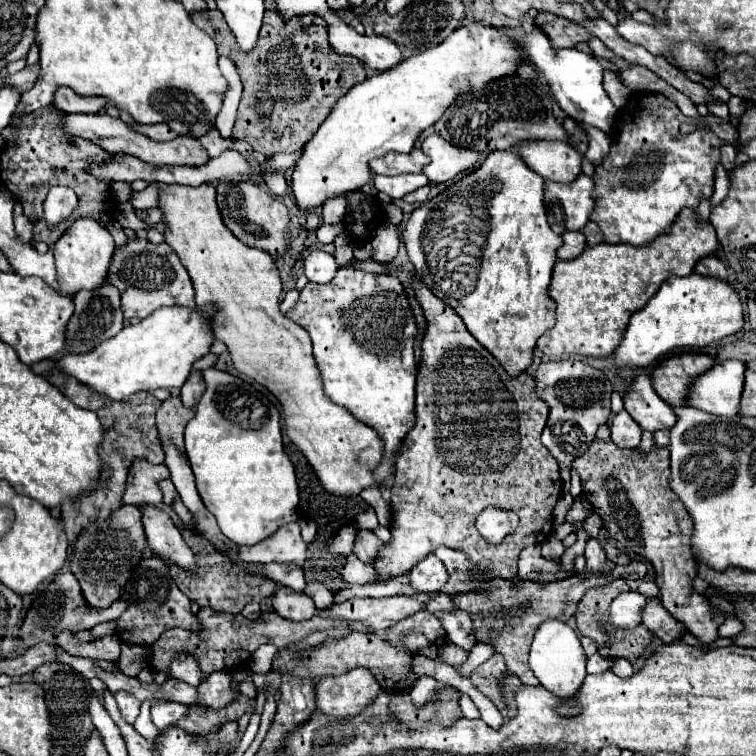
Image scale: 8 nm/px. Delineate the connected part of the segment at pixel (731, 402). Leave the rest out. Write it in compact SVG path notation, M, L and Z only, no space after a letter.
M729 359L717 363L707 375L697 377L691 385L687 405L719 417L737 417L743 393L743 373L745 365L741 361Z

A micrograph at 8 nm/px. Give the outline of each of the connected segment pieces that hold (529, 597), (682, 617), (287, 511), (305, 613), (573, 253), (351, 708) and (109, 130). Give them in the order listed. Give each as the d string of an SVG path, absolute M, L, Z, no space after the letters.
M631 561L627 565L617 565L609 573L575 573L567 579L561 581L551 581L551 583L537 583L537 581L511 581L511 579L491 579L489 589L481 593L459 593L451 595L453 605L459 611L465 611L475 627L475 637L477 643L487 643L491 645L497 653L505 657L507 671L517 675L521 683L527 685L537 685L537 677L529 669L527 655L529 655L529 643L533 637L533 631L541 621L547 617L557 617L561 621L573 618L577 611L577 603L581 601L583 593L589 587L595 585L605 585L609 579L623 577L623 579L641 579L647 573L645 563L641 561Z
M595 439L587 453L573 461L573 469L581 475L583 495L591 501L597 515L601 515L609 537L617 539L619 545L633 557L647 559L655 569L655 583L661 591L663 607L685 625L685 629L697 637L701 645L711 645L719 639L717 627L725 621L723 613L713 613L713 605L693 589L693 577L697 575L697 563L693 563L693 555L689 555L689 535L691 535L691 519L681 507L681 501L673 495L669 487L669 449L653 447L647 455L639 455L637 449L619 449L611 439Z
M205 369L201 373L207 389L197 405L195 417L185 427L185 453L195 473L199 495L205 507L215 515L219 529L239 547L255 545L271 537L281 525L297 521L299 487L295 467L283 451L279 411L263 393L231 373L219 369Z
M287 587L277 589L277 593L273 595L273 609L277 615L289 621L311 619L317 613L315 603L305 593L295 593Z
M567 231L563 233L563 245L557 249L557 259L569 261L581 255L585 249L585 235L581 231Z
M355 667L337 677L323 677L315 681L317 711L335 717L357 715L373 701L377 691L379 683L365 667Z
M87 113L67 115L65 129L71 135L85 137L85 139L93 141L95 145L103 147L111 155L125 153L125 155L139 157L139 159L143 159L145 163L151 163L151 165L189 165L189 167L199 167L205 161L209 161L209 155L207 155L205 147L193 137L177 137L177 139L171 139L171 141L153 141L153 139L141 135L141 133L131 131L121 119L115 119L111 115L87 115Z

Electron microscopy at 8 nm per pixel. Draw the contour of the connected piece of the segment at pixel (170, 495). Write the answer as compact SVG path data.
M170 479L162 480L159 483L159 486L163 493L163 503L170 506L173 502L173 499L177 496L177 491Z

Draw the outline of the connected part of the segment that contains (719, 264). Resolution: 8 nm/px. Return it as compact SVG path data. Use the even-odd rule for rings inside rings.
M709 257L709 259L701 259L695 267L695 273L705 275L705 277L715 277L721 281L727 281L727 267L721 259L717 257Z

